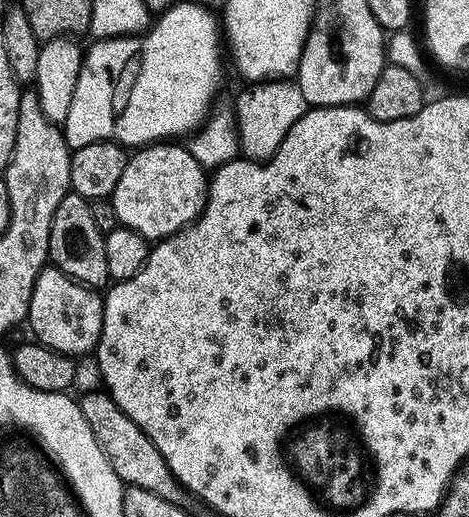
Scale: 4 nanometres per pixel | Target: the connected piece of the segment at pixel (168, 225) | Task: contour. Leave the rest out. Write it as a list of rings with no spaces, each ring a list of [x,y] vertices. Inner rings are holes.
[[[160,141],[146,147],[138,148],[128,158],[117,189],[113,189],[109,206],[115,214],[115,223],[127,227],[134,233],[140,234],[145,240],[158,241],[175,235],[181,228],[195,222],[203,214],[203,207],[207,204],[208,172],[193,157],[193,153],[186,146],[178,147],[175,141]]]

